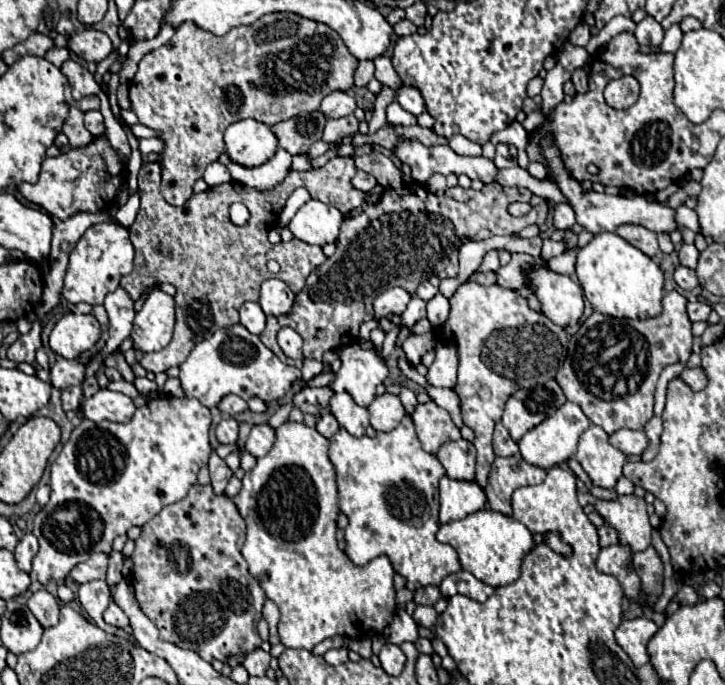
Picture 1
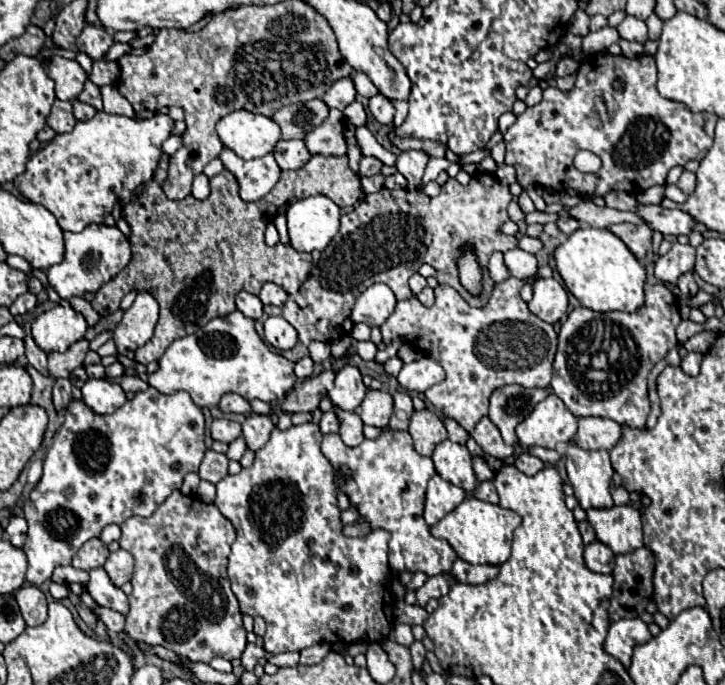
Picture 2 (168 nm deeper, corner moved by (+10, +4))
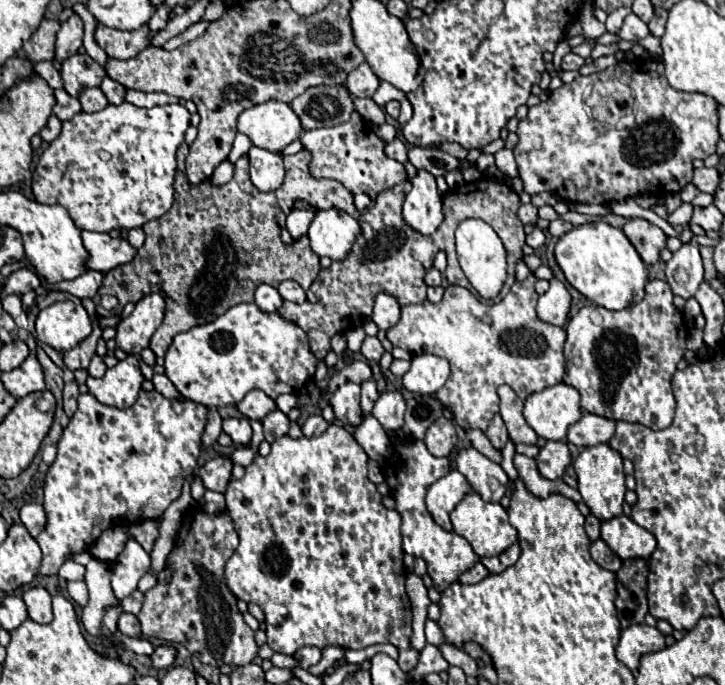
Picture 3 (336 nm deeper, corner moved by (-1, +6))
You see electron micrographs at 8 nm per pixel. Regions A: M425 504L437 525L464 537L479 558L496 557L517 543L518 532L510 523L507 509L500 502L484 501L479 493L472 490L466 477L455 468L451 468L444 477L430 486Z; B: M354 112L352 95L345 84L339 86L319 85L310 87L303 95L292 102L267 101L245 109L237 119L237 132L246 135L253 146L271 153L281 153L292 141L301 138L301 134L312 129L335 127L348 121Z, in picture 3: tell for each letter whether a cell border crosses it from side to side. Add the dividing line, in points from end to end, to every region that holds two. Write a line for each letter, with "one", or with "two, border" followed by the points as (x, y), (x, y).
A: two, border (472, 490), (449, 513), (448, 518), (453, 530)
B: two, border (289, 103), (289, 106), (299, 118), (303, 131)

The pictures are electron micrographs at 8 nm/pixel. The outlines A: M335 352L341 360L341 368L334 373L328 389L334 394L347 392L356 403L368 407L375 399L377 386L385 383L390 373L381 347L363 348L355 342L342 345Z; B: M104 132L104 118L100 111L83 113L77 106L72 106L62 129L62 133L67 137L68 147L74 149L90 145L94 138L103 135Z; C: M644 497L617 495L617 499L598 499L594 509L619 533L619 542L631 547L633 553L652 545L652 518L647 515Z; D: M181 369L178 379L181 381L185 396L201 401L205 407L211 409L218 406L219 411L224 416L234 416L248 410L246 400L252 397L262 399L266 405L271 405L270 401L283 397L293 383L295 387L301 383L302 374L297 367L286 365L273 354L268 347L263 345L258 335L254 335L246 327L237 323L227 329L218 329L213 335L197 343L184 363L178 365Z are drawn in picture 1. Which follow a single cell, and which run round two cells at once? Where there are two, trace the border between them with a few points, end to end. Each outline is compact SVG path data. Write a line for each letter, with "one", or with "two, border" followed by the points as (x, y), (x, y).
A: one
B: two, border (84, 113), (83, 124), (94, 137)
C: one
D: two, border (245, 400), (241, 396), (229, 393), (220, 399), (218, 405)

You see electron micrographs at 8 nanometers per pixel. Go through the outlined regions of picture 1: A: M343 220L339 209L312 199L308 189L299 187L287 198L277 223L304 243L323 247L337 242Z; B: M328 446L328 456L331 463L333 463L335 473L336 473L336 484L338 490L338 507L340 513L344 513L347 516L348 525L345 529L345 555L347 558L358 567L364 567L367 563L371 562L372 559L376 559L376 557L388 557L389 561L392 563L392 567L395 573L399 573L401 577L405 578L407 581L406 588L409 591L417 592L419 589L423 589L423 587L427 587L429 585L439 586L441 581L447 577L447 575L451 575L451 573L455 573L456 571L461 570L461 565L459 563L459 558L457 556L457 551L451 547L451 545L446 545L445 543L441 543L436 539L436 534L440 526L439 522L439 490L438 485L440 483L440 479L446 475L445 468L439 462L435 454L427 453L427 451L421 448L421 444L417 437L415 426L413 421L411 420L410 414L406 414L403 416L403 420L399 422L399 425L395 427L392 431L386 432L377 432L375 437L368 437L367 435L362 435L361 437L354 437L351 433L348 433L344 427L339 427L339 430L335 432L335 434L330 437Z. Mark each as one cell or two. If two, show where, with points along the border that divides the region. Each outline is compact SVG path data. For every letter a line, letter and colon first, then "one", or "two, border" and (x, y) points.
A: two, border (311, 199), (307, 200), (294, 213), (289, 219), (287, 227)
B: one

